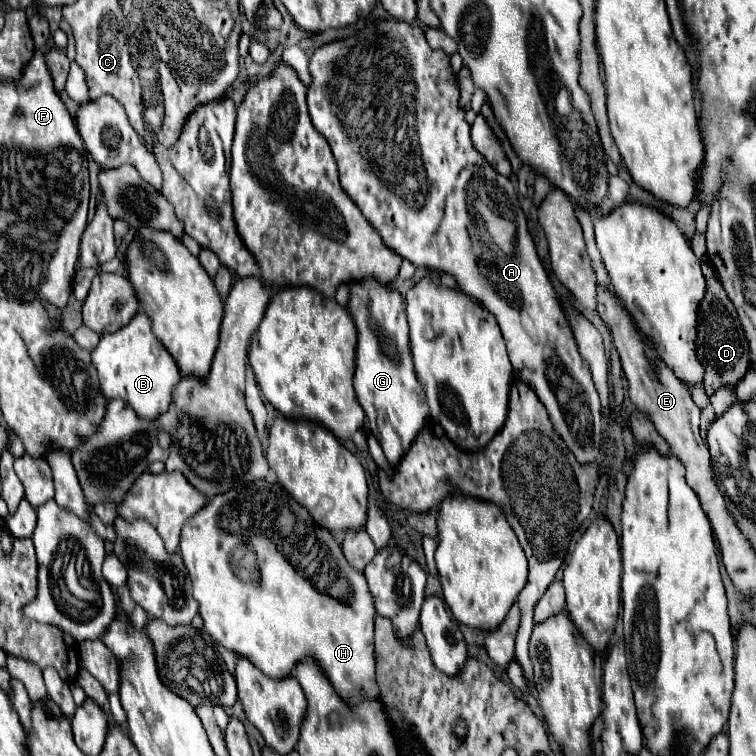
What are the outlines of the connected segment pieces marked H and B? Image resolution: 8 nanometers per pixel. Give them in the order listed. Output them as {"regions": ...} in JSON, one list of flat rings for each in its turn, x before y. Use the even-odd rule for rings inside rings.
{"regions":[[[220,493,212,497,212,501,208,501,184,523,180,533,180,551,192,579,194,597,200,603,204,631,208,631,222,647,248,657,252,665,256,665,264,675,272,679,290,675,298,661,314,657,326,677,332,681,336,693,350,705,360,703,362,693,378,697,380,691,374,677,376,609,364,575,352,569,340,551,330,551,326,557,316,555,312,561,308,559,306,575,302,575,278,549,272,535,256,535,250,529,244,529,244,517,234,509,234,505,234,493]],[[138,311,126,327,100,337,100,343,92,353,92,363,98,371,102,395,108,401,122,399,136,411,140,419,148,421,168,409,172,401,172,389,182,377,168,349,164,349,164,345,150,331,148,315,142,311]]]}

